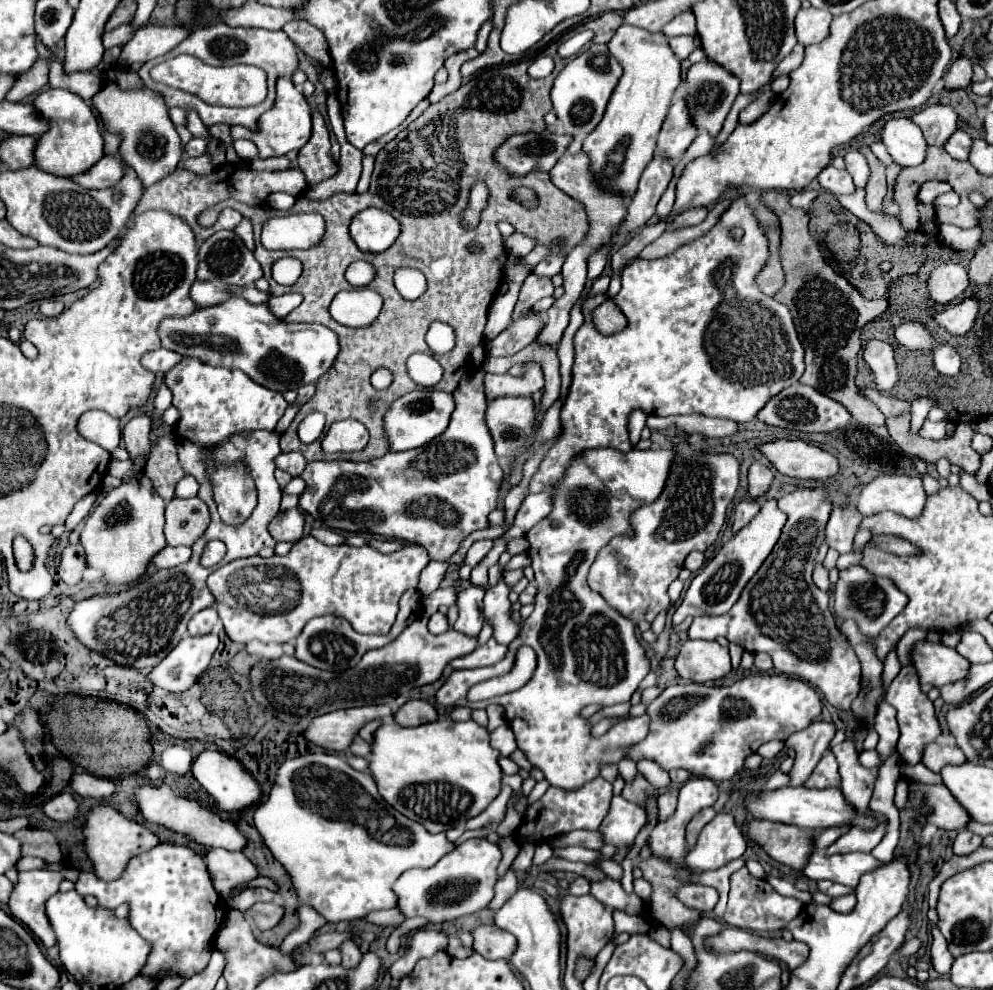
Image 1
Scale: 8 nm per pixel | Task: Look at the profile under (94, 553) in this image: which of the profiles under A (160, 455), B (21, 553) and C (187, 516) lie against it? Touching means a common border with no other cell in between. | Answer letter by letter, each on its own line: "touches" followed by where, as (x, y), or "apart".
A: touches (153, 484)
B: apart
C: touches (164, 524)

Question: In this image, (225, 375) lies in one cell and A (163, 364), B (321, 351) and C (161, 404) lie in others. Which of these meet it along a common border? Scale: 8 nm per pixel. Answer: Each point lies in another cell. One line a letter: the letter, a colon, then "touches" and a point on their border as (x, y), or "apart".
A: touches (173, 367)
B: touches (237, 369)
C: touches (171, 392)

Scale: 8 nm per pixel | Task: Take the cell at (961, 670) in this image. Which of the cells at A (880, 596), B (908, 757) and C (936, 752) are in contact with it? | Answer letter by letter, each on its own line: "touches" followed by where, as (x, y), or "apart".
A: apart
B: touches (917, 672)
C: apart

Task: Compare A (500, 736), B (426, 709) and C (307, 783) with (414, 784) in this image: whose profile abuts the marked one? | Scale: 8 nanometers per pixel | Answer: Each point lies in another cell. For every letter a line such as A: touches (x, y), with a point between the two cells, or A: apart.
A: touches (494, 747)
B: touches (412, 726)
C: touches (399, 811)

